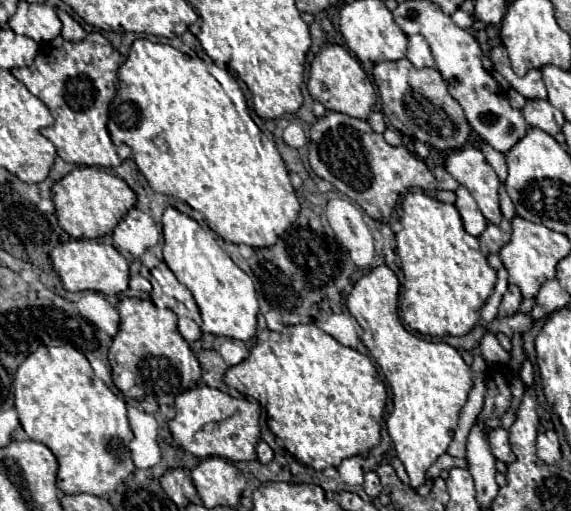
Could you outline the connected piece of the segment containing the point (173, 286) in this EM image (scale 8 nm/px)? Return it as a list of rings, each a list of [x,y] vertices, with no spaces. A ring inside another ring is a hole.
[[[159,268],[151,270],[149,281],[152,284],[151,300],[159,308],[172,309],[178,315],[178,329],[182,337],[192,343],[200,339],[200,309],[188,287],[178,283],[175,275],[169,270]]]

